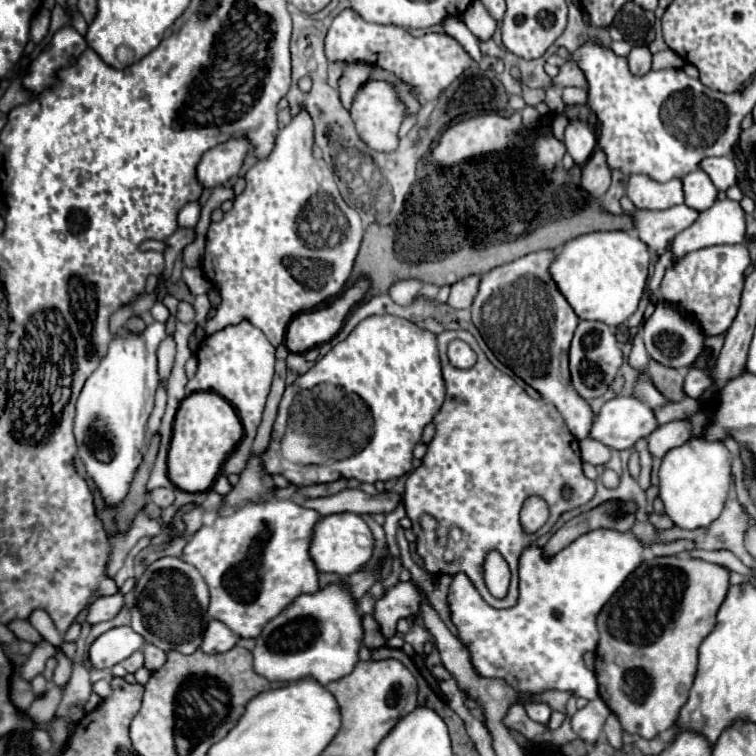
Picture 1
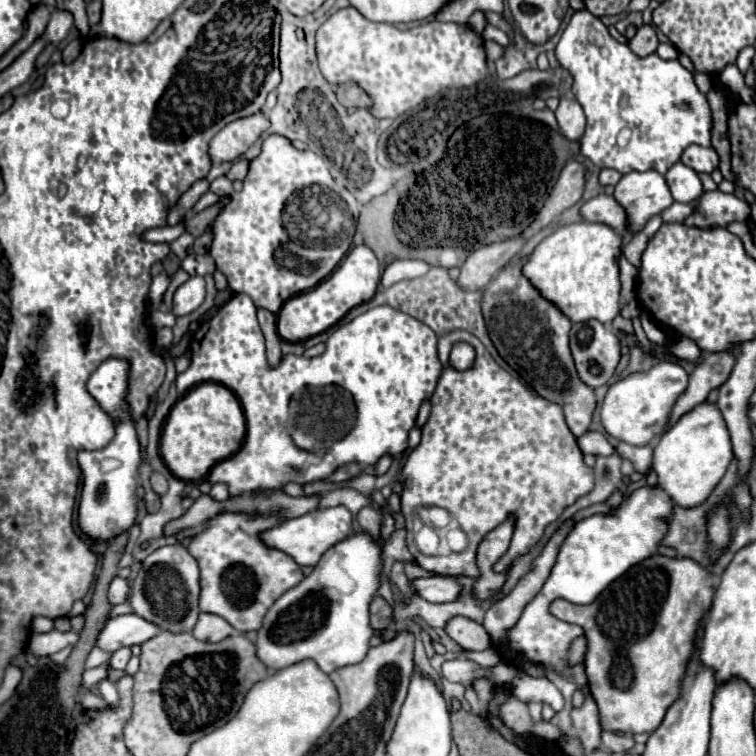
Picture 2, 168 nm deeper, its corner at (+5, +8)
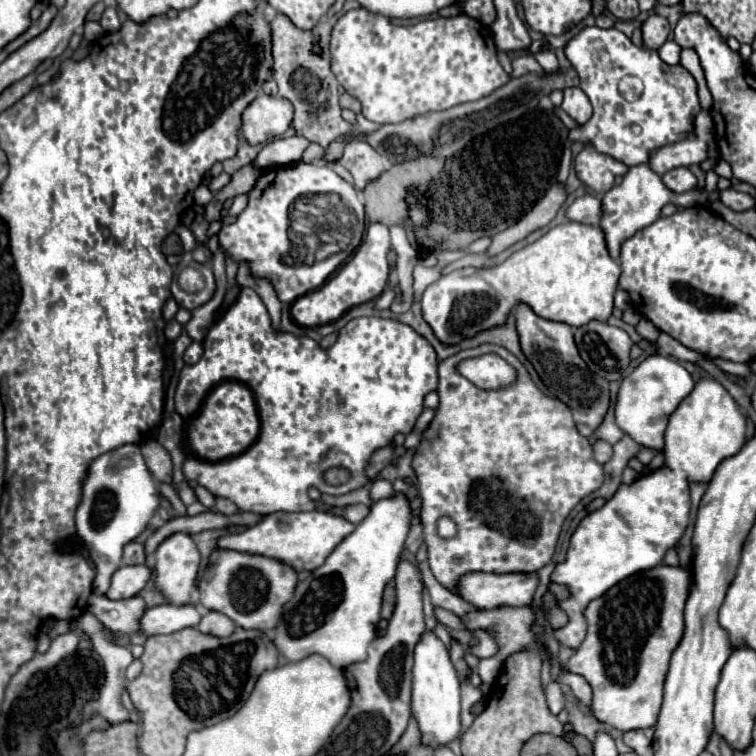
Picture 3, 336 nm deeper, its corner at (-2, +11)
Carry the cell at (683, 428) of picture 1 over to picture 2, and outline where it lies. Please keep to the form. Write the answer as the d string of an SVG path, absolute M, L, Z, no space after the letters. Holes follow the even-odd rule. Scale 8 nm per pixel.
M730 351L722 353L708 353L694 369L690 375L690 385L684 391L684 395L676 401L672 415L670 415L670 425L674 425L684 413L694 409L698 403L706 401L708 393L716 387L720 387L728 375L732 373L734 367L734 355Z

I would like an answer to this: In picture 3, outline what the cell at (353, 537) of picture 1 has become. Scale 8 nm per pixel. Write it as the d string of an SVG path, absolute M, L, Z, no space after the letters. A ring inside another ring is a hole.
M275 512L267 514L259 524L239 532L239 534L227 534L217 540L219 548L231 548L239 552L255 552L263 556L271 556L277 560L283 560L285 564L291 564L297 572L301 570L315 570L323 564L323 560L329 556L329 552L351 532L355 530L355 524L351 524L343 516L335 516L329 512Z

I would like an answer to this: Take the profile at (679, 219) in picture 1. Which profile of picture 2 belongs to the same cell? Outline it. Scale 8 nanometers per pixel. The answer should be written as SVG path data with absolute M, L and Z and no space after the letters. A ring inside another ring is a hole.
M600 193L582 203L580 215L584 221L598 221L612 227L616 233L626 237L626 213L624 209L606 193Z

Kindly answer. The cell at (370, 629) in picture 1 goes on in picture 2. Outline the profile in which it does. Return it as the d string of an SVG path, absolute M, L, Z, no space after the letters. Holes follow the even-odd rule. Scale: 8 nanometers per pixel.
M376 597L370 605L370 625L376 631L382 631L390 619L392 619L392 607L386 603L384 597Z

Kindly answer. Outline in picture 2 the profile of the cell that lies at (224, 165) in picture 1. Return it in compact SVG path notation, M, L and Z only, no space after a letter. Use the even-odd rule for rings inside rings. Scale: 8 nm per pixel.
M258 111L256 115L240 117L236 121L228 123L210 141L210 159L212 159L212 163L236 161L240 155L244 155L258 141L258 137L268 127L270 127L268 117L262 111Z

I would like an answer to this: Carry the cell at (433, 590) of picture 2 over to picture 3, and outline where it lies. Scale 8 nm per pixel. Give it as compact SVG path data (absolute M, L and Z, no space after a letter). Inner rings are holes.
M469 572L457 582L457 594L481 610L493 610L501 606L529 606L535 588L535 574Z

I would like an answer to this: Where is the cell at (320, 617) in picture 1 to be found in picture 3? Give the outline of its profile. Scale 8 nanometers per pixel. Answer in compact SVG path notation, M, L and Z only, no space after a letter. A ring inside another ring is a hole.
M403 494L377 500L371 506L369 516L327 556L325 564L313 570L303 582L297 584L293 598L283 606L283 614L275 628L273 644L289 660L299 662L311 654L325 656L335 668L347 668L347 664L367 658L367 646L375 638L377 622L381 620L381 596L387 582L395 576L399 554L403 550L411 520L409 500Z

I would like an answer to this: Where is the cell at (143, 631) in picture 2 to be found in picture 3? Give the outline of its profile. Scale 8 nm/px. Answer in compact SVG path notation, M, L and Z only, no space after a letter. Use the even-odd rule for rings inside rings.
M161 604L155 608L145 610L145 614L139 620L139 634L145 636L157 636L157 634L171 634L177 630L183 630L187 626L197 626L201 620L203 610L189 604L189 606L171 606Z

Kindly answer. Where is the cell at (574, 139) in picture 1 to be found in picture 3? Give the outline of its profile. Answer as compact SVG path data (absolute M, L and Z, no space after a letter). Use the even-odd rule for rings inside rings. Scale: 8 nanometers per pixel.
M567 88L563 90L565 98L563 98L563 104L561 108L577 122L577 124L585 124L591 114L593 114L593 108L591 108L591 102L589 98L585 96L585 92L581 88Z

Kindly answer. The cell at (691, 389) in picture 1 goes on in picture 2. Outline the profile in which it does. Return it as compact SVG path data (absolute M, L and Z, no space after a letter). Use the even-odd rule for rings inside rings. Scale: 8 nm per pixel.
M658 361L648 371L632 373L610 385L602 403L602 425L608 435L630 445L648 445L660 437L668 425L676 399L688 387L688 373L672 361Z

